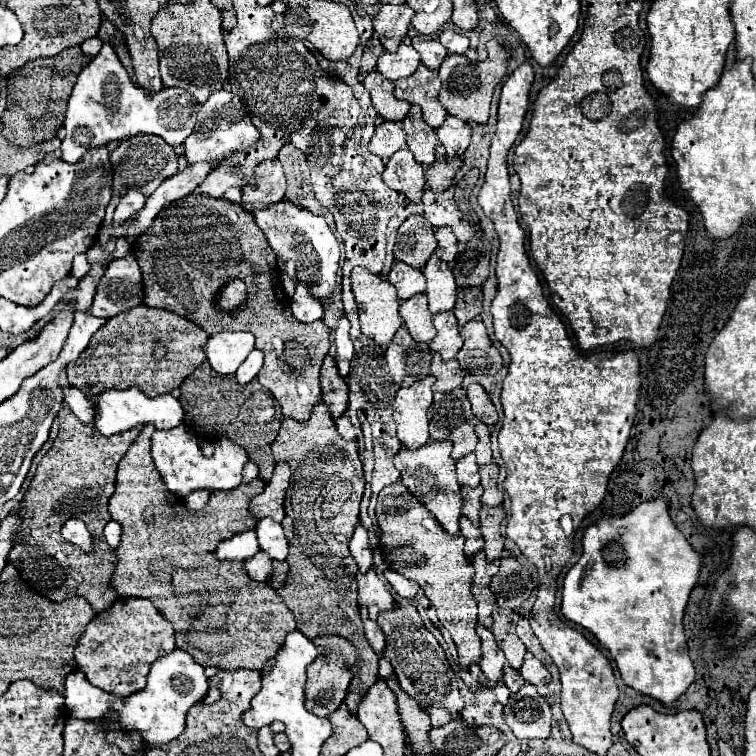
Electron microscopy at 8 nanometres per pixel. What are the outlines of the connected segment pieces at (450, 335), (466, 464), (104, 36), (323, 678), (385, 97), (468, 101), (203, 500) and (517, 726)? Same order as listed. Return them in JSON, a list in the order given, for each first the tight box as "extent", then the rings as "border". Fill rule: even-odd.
[{"extent":[431,312,463,362],"border":[[[441,312],[433,316],[433,326],[437,330],[437,336],[431,340],[431,350],[437,352],[445,362],[455,358],[459,348],[463,346],[463,340],[459,336],[457,320],[453,312]]]},{"extent":[457,454,479,486],"border":[[[467,454],[465,458],[457,460],[457,480],[461,486],[479,486],[479,466],[475,462],[475,454]]]},{"extent":[97,20,133,78],"border":[[[103,20],[103,24],[101,24],[97,36],[99,36],[103,42],[107,42],[107,44],[111,44],[111,46],[115,48],[115,52],[117,52],[121,64],[127,68],[127,72],[129,72],[131,78],[133,78],[133,66],[131,66],[131,58],[129,58],[125,40],[123,40],[123,34],[121,34],[109,20]]]},{"extent":[305,654,351,716],"border":[[[339,654],[319,656],[307,668],[305,708],[317,716],[329,716],[345,700],[351,674]]]},{"extent":[365,70,411,122],"border":[[[377,70],[369,72],[365,78],[365,90],[371,94],[371,102],[373,108],[385,118],[385,120],[393,120],[393,122],[401,122],[411,104],[405,100],[395,98],[393,94],[393,82],[389,82],[387,78],[383,78],[383,74],[379,74]]]},{"extent":[439,54,507,124],"border":[[[447,54],[447,58],[443,60],[443,64],[439,68],[439,78],[443,82],[441,92],[439,92],[439,102],[443,104],[447,114],[457,116],[465,122],[485,124],[489,118],[489,104],[491,104],[493,90],[503,80],[503,76],[507,72],[505,66],[507,66],[505,58],[499,58],[497,62],[495,60],[471,62],[467,56]]]},{"extent":[185,488,211,510],"border":[[[205,488],[195,490],[195,492],[191,492],[191,494],[185,496],[185,506],[187,506],[189,510],[201,510],[201,508],[207,504],[209,496],[211,496],[211,494],[209,494],[209,490],[205,490]]]},{"extent":[505,684,551,738],"border":[[[525,684],[519,692],[511,694],[505,706],[505,722],[517,738],[549,738],[551,734],[551,708],[535,686]]]}]

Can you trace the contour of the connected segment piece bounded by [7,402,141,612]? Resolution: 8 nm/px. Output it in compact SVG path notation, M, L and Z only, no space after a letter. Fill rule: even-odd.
M63 402L57 416L61 422L59 436L39 462L31 486L25 492L21 508L21 532L15 538L15 546L11 548L7 560L13 562L23 580L31 580L33 588L45 598L63 602L71 596L81 596L95 612L101 612L107 610L117 598L115 590L109 586L117 558L103 538L103 526L111 520L107 512L107 500L115 490L117 462L139 436L141 426L105 438L93 424L81 424L67 402ZM63 518L79 518L85 522L87 530L93 532L93 552L83 552L79 546L61 536Z

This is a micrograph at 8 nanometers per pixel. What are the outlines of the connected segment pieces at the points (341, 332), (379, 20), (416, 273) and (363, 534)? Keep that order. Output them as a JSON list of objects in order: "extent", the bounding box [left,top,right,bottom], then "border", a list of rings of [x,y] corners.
[{"extent":[333,314,353,376],"border":[[[345,314],[339,316],[337,320],[337,326],[333,330],[333,344],[337,348],[337,356],[335,356],[335,362],[337,362],[337,368],[339,368],[339,374],[341,376],[347,376],[349,372],[349,364],[351,364],[351,358],[353,358],[353,342],[349,340],[349,320]]]},{"extent":[373,4,413,52],"border":[[[407,4],[381,6],[379,14],[373,18],[373,28],[387,52],[395,52],[399,48],[399,44],[407,36],[411,18],[413,10]]]},{"extent":[387,262,425,300],"border":[[[395,262],[387,280],[397,288],[399,300],[407,300],[417,292],[425,292],[425,278],[421,270],[415,270],[405,262]]]},{"extent":[349,524,373,572],"border":[[[357,524],[357,528],[355,528],[355,534],[353,534],[353,538],[349,542],[349,550],[351,556],[357,562],[359,572],[365,572],[367,568],[371,568],[371,560],[373,560],[371,558],[371,546],[369,546],[367,530],[361,524]]]}]

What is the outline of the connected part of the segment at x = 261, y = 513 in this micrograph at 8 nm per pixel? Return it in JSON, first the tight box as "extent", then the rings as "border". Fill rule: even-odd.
{"extent":[249,462,291,522],"border":[[[277,462],[273,478],[265,486],[265,490],[255,498],[251,498],[249,502],[251,518],[259,522],[261,518],[269,516],[275,522],[281,522],[285,518],[283,500],[285,500],[285,490],[289,488],[289,480],[291,480],[291,470],[285,466],[285,462]]]}

